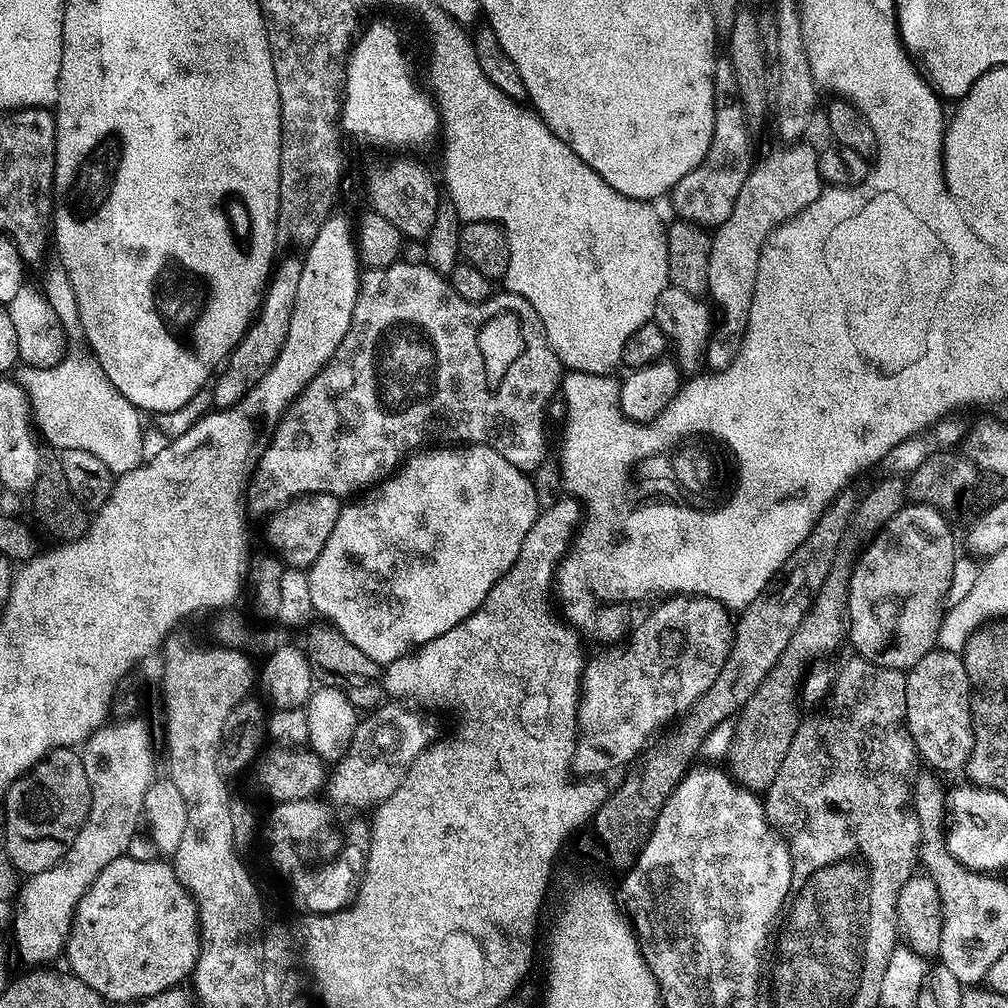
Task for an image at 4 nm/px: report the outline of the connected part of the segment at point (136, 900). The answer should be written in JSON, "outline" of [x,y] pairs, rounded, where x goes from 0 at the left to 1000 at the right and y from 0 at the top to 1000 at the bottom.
{"outline":[[[126,847],[118,849],[113,855],[109,855],[109,859],[105,859],[105,863],[101,863],[101,867],[97,867],[97,871],[93,871],[89,883],[85,883],[85,887],[77,895],[75,905],[71,909],[70,921],[65,932],[65,948],[67,946],[68,956],[66,959],[72,967],[89,978],[89,981],[102,988],[104,993],[144,992],[147,988],[164,984],[166,980],[176,979],[180,975],[178,972],[186,971],[189,967],[190,961],[194,959],[194,952],[198,949],[198,922],[194,912],[194,897],[191,896],[190,890],[184,884],[181,877],[177,875],[170,856],[163,854],[162,857],[161,854],[163,853],[159,851],[135,854]]]}

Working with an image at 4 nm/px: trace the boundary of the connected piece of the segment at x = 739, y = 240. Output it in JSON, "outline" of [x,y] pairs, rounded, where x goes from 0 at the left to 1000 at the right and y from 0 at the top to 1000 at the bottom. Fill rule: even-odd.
{"outline":[[[778,145],[758,163],[747,166],[732,191],[732,200],[728,200],[728,208],[724,208],[724,216],[720,216],[706,234],[702,290],[718,305],[718,317],[726,329],[733,330],[742,319],[752,256],[762,234],[787,214],[797,212],[804,200],[814,192],[811,148],[790,146],[794,145]]]}

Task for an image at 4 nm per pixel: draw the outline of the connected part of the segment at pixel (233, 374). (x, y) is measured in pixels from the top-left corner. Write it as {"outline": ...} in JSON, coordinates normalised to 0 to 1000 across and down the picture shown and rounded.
{"outline":[[[297,257],[286,258],[271,269],[254,316],[209,382],[210,397],[214,400],[211,402],[215,406],[232,404],[272,363],[288,327],[288,312],[292,308],[292,296],[296,296],[296,276],[299,272],[300,261]]]}

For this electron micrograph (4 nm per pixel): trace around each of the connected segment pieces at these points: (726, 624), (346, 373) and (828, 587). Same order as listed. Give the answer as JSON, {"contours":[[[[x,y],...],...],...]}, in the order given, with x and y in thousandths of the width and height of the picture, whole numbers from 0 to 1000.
{"contours":[[[[671,589],[655,599],[614,641],[604,642],[596,651],[582,656],[575,677],[575,697],[571,700],[571,743],[567,766],[595,770],[623,758],[639,742],[643,729],[661,717],[670,706],[686,703],[712,673],[726,644],[728,611],[715,595],[689,589]]],[[[394,260],[385,266],[367,266],[357,275],[357,287],[351,304],[351,312],[347,319],[347,327],[343,327],[343,335],[339,335],[339,343],[321,362],[321,366],[313,373],[298,392],[286,402],[285,409],[278,414],[273,422],[274,430],[262,442],[262,449],[254,459],[254,467],[246,478],[244,489],[244,504],[251,513],[265,513],[277,508],[283,500],[297,496],[312,488],[327,490],[338,494],[349,494],[362,486],[368,485],[379,476],[384,476],[400,461],[406,452],[422,442],[432,441],[434,438],[455,438],[457,441],[485,440],[502,458],[514,462],[514,466],[528,470],[531,464],[540,460],[544,452],[544,404],[548,396],[553,396],[558,385],[558,362],[554,351],[546,343],[542,335],[542,327],[526,300],[514,292],[500,288],[489,292],[476,302],[466,300],[450,288],[447,277],[441,271],[432,270],[424,261],[401,262]]],[[[873,474],[870,477],[854,494],[853,500],[851,496],[848,501],[843,513],[843,523],[837,529],[833,545],[829,547],[827,562],[823,562],[823,569],[819,569],[815,585],[812,585],[800,613],[796,613],[796,621],[788,625],[784,641],[776,645],[776,653],[772,653],[764,669],[760,669],[752,685],[748,685],[740,700],[736,700],[729,711],[720,762],[731,778],[745,786],[757,788],[762,785],[768,776],[768,768],[772,768],[772,760],[776,760],[776,752],[780,752],[780,744],[784,744],[784,736],[788,736],[788,728],[796,713],[794,678],[797,677],[802,662],[816,651],[827,650],[841,635],[843,573],[855,545],[881,521],[881,516],[887,509],[898,503],[899,480],[896,475]]]]}

